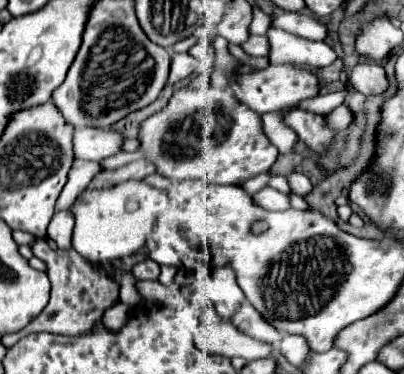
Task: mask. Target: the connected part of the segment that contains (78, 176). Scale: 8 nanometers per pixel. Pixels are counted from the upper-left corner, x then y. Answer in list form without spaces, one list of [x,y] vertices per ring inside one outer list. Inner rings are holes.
[[[76,160],[70,168],[70,176],[68,176],[68,182],[58,198],[58,206],[56,206],[56,212],[70,206],[76,198],[76,194],[80,194],[80,190],[84,190],[84,186],[92,180],[94,172],[98,172],[100,166],[96,162],[86,162],[86,160]]]

